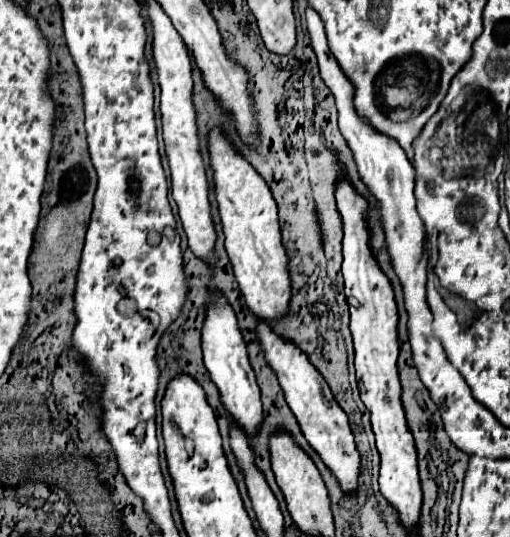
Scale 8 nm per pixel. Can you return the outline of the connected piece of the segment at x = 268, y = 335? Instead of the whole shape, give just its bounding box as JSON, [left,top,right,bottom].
[258,321,360,495]

